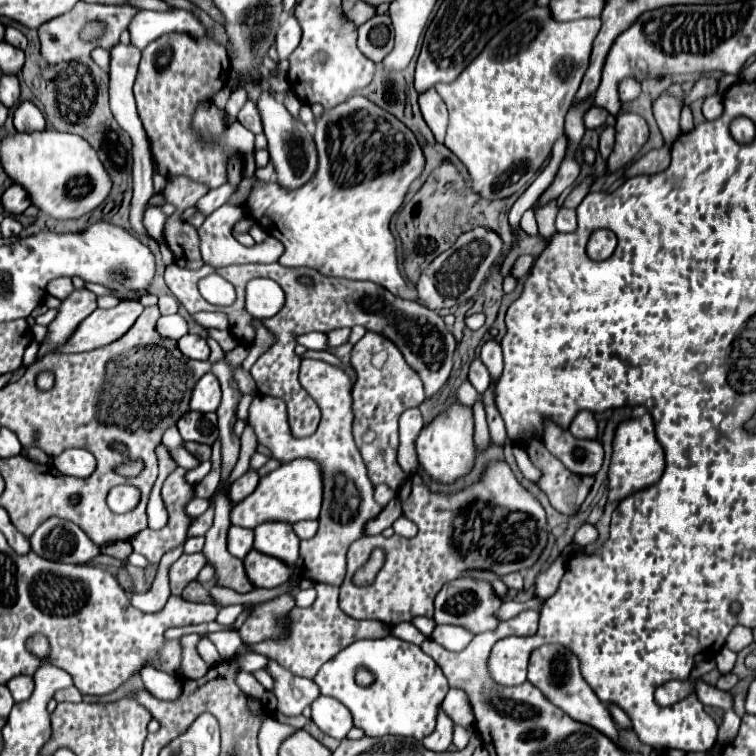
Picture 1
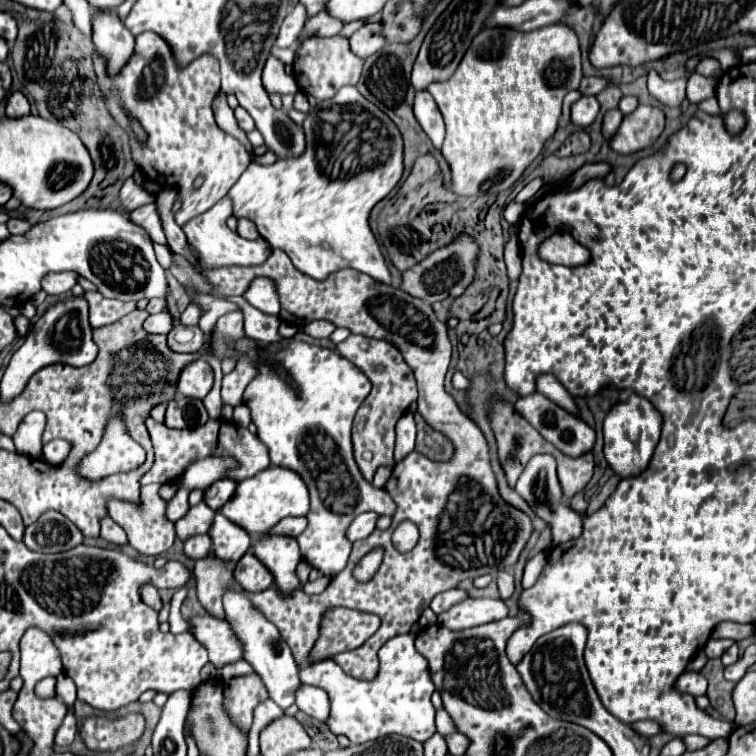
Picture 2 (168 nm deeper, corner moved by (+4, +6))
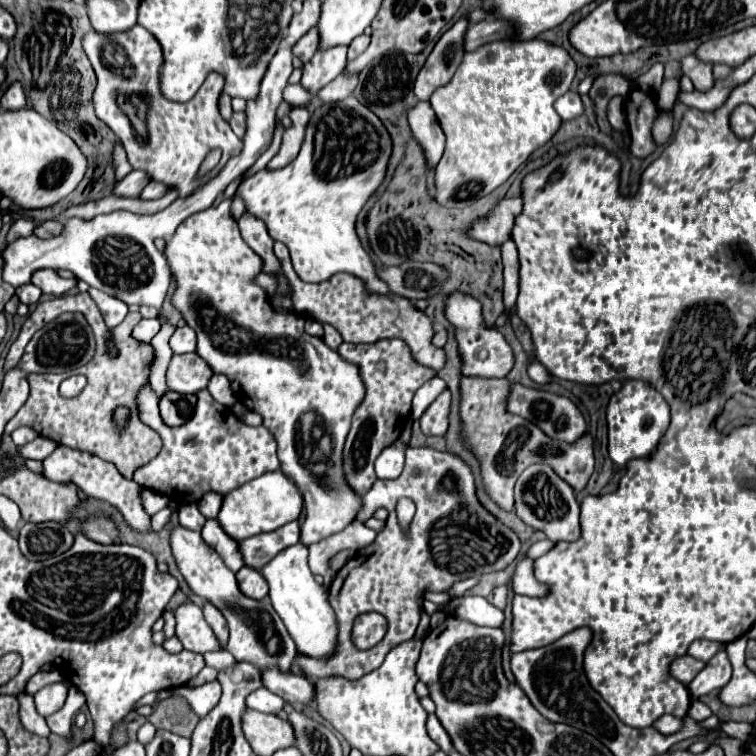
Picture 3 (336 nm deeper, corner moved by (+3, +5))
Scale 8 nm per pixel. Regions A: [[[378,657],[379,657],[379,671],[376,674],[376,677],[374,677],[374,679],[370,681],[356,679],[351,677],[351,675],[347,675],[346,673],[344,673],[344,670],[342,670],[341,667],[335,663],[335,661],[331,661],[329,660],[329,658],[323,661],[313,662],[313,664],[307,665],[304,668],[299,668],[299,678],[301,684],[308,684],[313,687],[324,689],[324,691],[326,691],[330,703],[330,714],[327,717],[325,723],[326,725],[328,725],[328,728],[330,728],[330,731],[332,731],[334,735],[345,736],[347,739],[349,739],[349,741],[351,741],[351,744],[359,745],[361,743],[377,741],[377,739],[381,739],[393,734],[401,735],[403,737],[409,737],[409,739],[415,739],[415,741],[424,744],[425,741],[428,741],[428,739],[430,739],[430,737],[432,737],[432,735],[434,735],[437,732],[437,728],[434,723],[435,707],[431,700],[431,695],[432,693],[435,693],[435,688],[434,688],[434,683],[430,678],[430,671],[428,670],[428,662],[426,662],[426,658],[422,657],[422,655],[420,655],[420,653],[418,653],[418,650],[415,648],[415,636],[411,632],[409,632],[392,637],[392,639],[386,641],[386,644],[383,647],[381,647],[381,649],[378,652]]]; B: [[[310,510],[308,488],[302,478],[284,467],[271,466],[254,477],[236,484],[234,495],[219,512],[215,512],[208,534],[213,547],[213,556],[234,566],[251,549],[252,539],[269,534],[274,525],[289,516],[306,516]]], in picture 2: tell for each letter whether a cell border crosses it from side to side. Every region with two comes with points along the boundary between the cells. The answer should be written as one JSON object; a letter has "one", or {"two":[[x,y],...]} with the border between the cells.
{"A":"one","B":{"two":[[218,512],[241,526],[252,538]]}}

